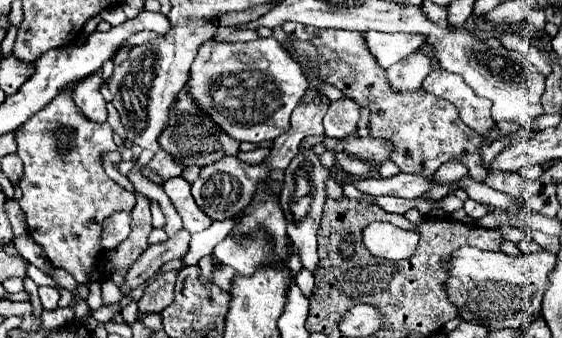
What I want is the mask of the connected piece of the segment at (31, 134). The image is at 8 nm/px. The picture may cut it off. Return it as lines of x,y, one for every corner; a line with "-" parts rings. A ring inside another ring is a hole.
59,91
57,99
53,99
47,107
43,107
43,111
35,113
27,123
23,123
17,133
17,155
25,165
25,173
19,183
23,191
19,205
25,213
29,235
43,247
53,267
65,269
75,277
77,283
89,281
89,273
99,259
101,249
97,239
103,219
115,211
131,211
135,207
135,195
111,181
101,165
101,153
111,149
117,149
117,145
113,143
113,129
109,123
99,125
83,119
69,91

